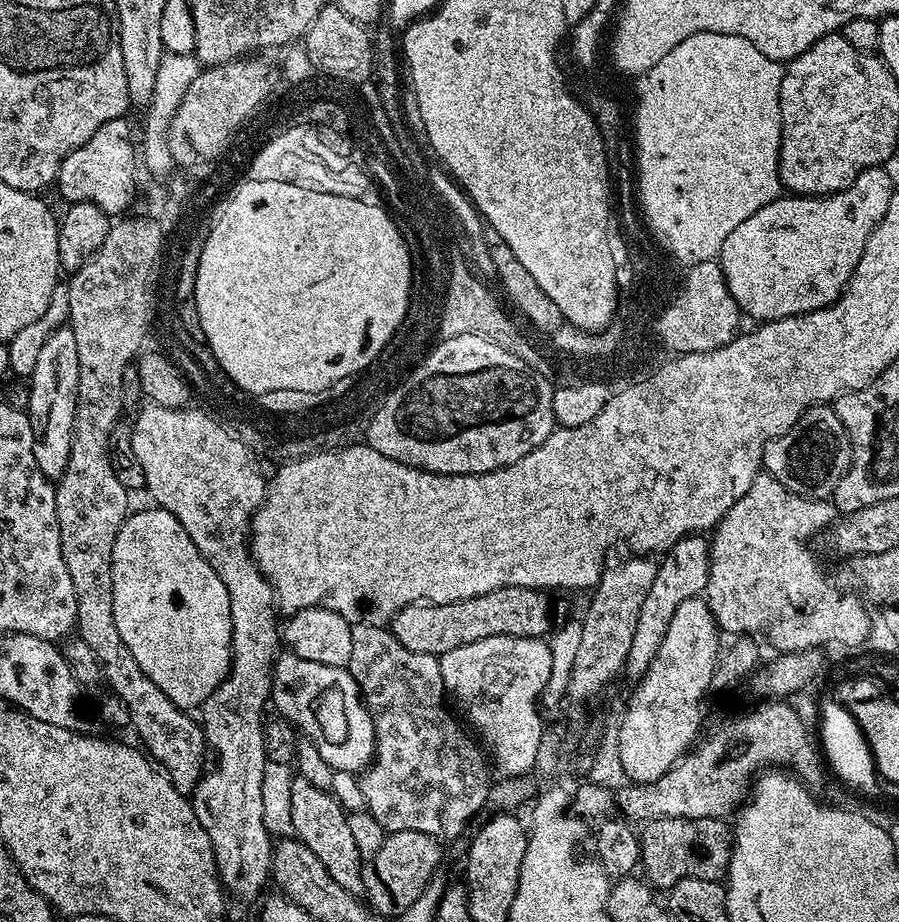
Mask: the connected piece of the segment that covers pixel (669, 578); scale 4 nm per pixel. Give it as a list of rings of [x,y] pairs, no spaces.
[[[704,534],[687,536],[674,542],[674,546],[659,557],[654,582],[642,602],[634,639],[630,641],[630,654],[626,654],[624,663],[623,675],[629,676],[632,682],[651,673],[658,658],[658,650],[662,650],[666,642],[666,630],[670,630],[670,622],[674,622],[674,614],[678,614],[678,606],[687,600],[697,599],[707,589],[710,574],[709,543],[709,537]]]

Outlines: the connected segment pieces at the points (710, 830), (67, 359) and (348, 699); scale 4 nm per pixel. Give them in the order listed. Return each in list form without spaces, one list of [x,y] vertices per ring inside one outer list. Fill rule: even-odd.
[[[658,816],[643,825],[640,837],[640,862],[643,875],[653,889],[670,890],[682,878],[720,880],[728,871],[732,857],[733,833],[723,819],[666,818]]]
[[[70,326],[59,328],[41,347],[34,373],[28,377],[26,386],[28,400],[25,404],[34,434],[34,460],[49,480],[55,482],[65,472],[73,444],[74,414],[77,412],[78,396],[78,344]]]
[[[285,651],[276,657],[270,700],[274,708],[276,704],[277,710],[318,746],[318,754],[322,754],[335,771],[359,774],[372,763],[376,755],[374,722],[347,668],[306,662],[306,658]]]

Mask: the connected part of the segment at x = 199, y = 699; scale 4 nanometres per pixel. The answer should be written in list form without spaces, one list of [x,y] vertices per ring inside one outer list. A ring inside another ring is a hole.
[[[149,506],[141,512],[133,511],[124,525],[118,530],[118,538],[114,538],[114,554],[112,555],[112,577],[114,578],[114,626],[118,626],[118,634],[122,634],[122,642],[126,642],[130,654],[138,666],[142,666],[142,674],[170,698],[179,708],[185,710],[199,709],[207,696],[214,694],[214,690],[224,681],[229,668],[232,666],[232,619],[230,618],[230,594],[226,594],[226,586],[222,586],[222,580],[214,570],[210,570],[210,562],[202,558],[198,546],[190,542],[190,534],[182,530],[182,522],[174,518],[174,514],[167,512],[165,508]]]

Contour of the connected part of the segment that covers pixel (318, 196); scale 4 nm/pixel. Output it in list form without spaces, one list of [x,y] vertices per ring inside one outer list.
[[[248,182],[237,192],[240,193],[226,201],[224,209],[218,213],[218,220],[213,224],[216,230],[214,240],[206,241],[208,246],[203,247],[206,266],[200,268],[200,316],[206,316],[207,334],[214,342],[216,356],[223,359],[223,370],[231,379],[240,380],[244,388],[256,388],[256,392],[264,392],[264,388],[324,388],[324,384],[340,380],[344,372],[361,368],[367,360],[372,359],[376,350],[388,338],[388,333],[400,321],[401,313],[404,312],[405,292],[408,292],[412,279],[411,255],[406,242],[395,228],[393,217],[388,212],[384,213],[380,204],[367,204],[290,182]]]

